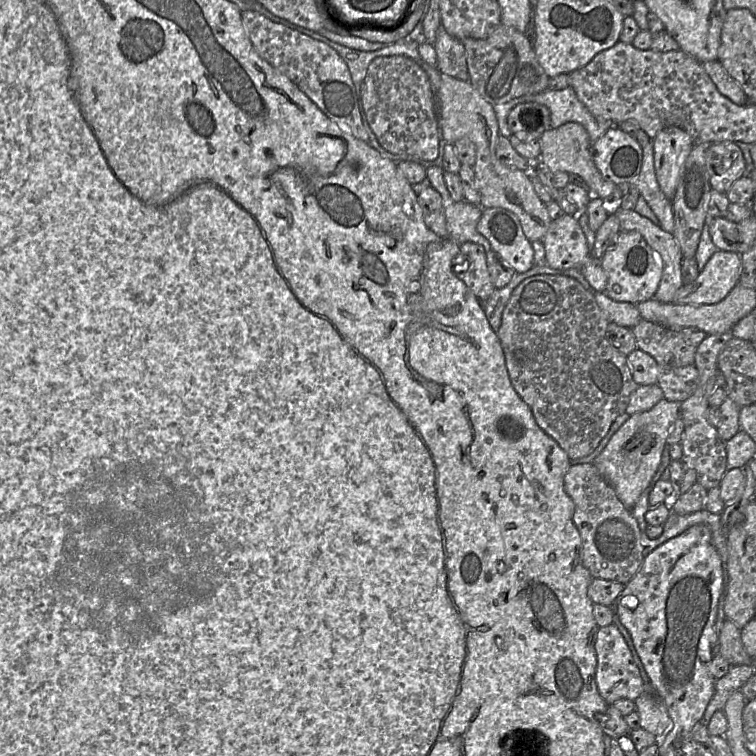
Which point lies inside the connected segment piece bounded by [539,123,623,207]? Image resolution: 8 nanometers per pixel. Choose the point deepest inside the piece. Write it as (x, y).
(567, 148)

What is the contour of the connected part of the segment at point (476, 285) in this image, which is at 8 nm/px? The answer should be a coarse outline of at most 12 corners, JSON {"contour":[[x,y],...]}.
{"contour":[[461,244],[454,274],[481,303],[495,287],[482,246]]}

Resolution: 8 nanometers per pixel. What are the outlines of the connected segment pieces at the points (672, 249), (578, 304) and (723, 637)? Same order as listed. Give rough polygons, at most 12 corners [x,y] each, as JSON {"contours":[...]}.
{"contours":[[[617,208],[621,231],[637,231],[662,262],[653,299],[671,303],[683,285],[683,255],[672,233]],[[526,278],[496,332],[570,460],[639,386],[593,292]],[[728,619],[717,653],[730,666],[752,665],[740,629]]]}

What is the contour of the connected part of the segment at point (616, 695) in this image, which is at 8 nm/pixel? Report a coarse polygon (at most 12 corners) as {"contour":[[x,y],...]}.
{"contour":[[613,623],[594,648],[600,696],[634,701],[644,682]]}

